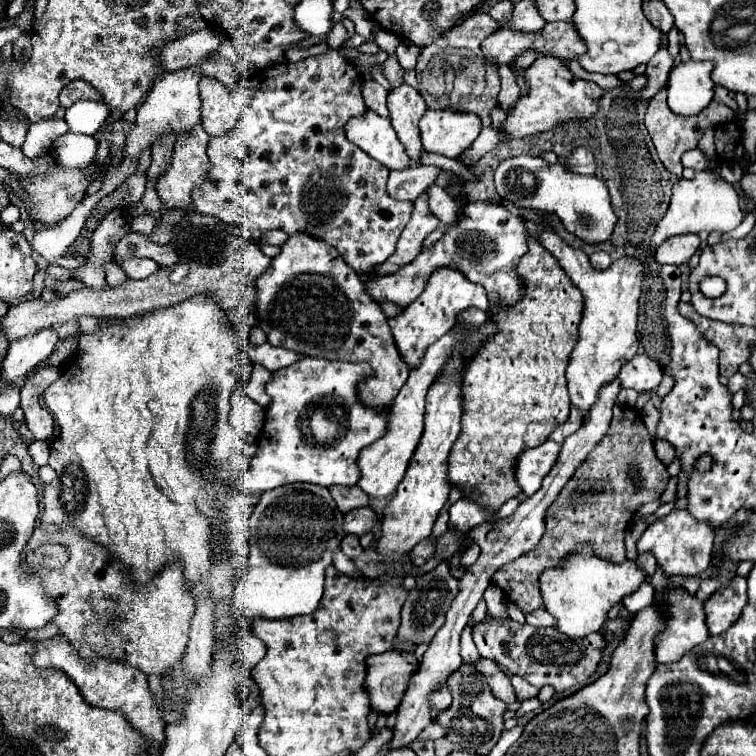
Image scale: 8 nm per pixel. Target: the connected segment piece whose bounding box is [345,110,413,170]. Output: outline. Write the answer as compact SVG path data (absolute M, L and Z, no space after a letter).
M365 110L365 114L351 118L345 124L345 136L389 170L407 170L413 164L409 162L409 156L405 154L391 120L373 110Z

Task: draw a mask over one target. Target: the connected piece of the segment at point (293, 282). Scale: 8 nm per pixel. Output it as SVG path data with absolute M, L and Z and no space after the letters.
M307 234L289 236L289 240L281 246L281 252L271 260L269 270L255 280L253 310L257 326L267 334L267 342L271 346L297 350L303 356L315 358L335 358L349 362L367 360L373 366L375 376L361 382L359 396L365 396L365 402L369 404L391 402L409 376L409 368L397 354L391 330L387 326L387 318L385 314L381 314L381 306L373 302L373 298L369 298L361 278L353 274L353 270L349 270L345 262L341 262L337 250L333 250L333 246L325 246L325 242L317 242L317 238L309 238Z

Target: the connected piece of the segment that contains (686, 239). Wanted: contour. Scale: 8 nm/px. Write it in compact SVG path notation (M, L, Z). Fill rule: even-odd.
M697 234L671 236L657 246L657 262L681 266L699 250L699 244L701 244L701 240Z

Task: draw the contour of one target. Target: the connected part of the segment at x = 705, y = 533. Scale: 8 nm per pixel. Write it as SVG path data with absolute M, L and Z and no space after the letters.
M673 510L669 516L655 520L639 538L637 552L651 552L667 576L697 576L709 568L711 552L713 552L715 532L705 522L693 520L687 510Z

